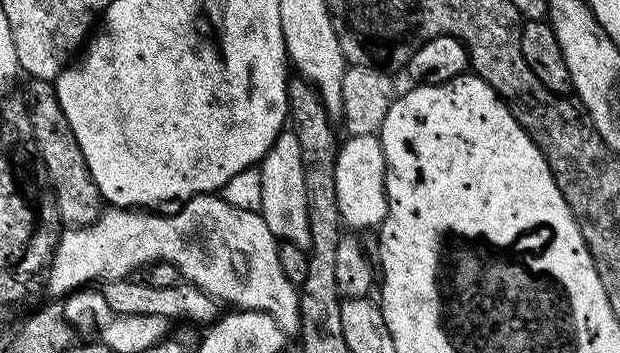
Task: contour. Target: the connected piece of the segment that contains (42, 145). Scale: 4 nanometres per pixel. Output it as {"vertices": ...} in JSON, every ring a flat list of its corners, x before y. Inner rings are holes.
{"vertices":[[36,79,28,83,30,85,27,104,31,131,35,131,35,147,39,147,39,155,47,167,47,175,50,183,53,184,62,222,69,227,89,225,101,216,103,198,87,167,87,159,83,151,79,151,79,139,75,139,75,131,71,131,71,123,67,123,67,115,63,115,63,107,59,107,57,86,53,81]]}

